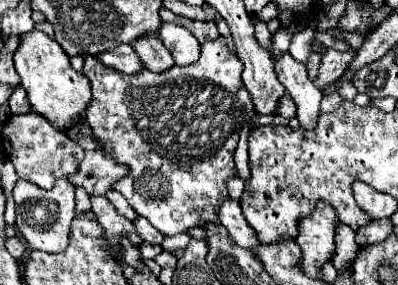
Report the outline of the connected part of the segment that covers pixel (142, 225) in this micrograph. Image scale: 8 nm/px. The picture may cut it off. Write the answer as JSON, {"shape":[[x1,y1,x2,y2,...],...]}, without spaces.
{"shape":[[138,217,138,219,134,221,134,227,136,227,136,233,140,235,140,239,144,239,144,241,148,241,148,243,162,243,162,239,164,239,164,235,162,235,160,231,156,231,156,229,150,225,150,221,144,219,144,217]]}

